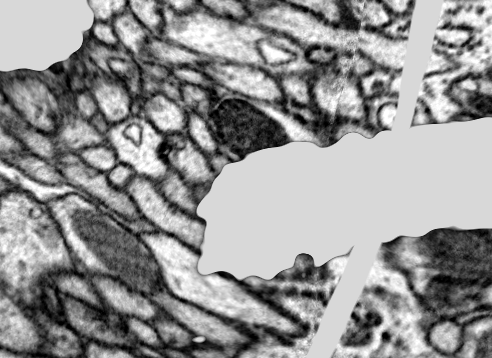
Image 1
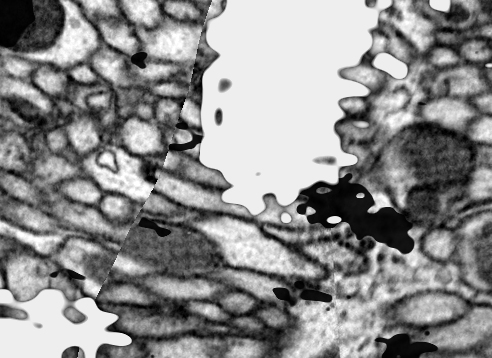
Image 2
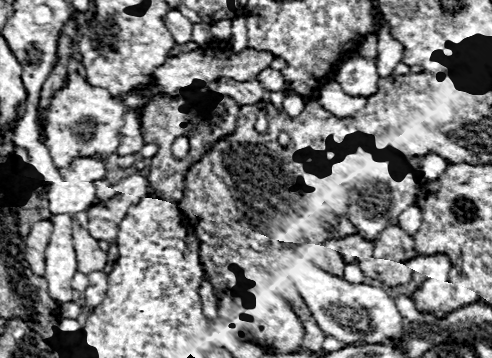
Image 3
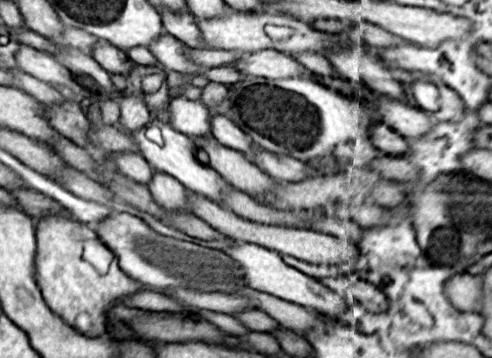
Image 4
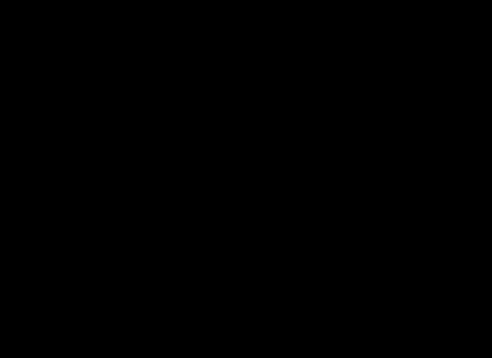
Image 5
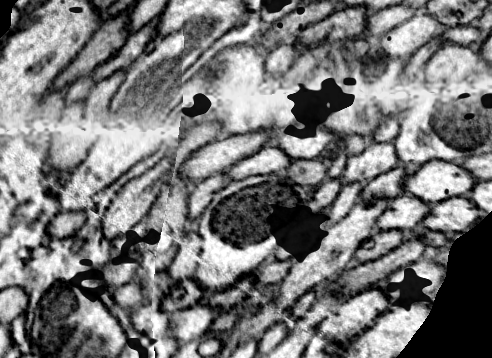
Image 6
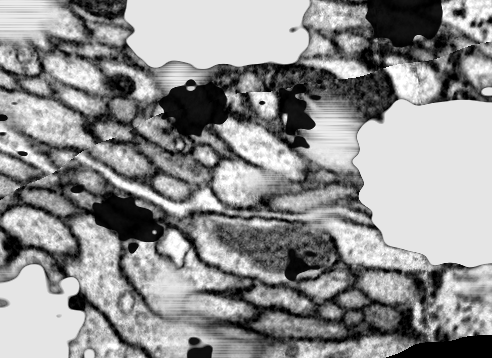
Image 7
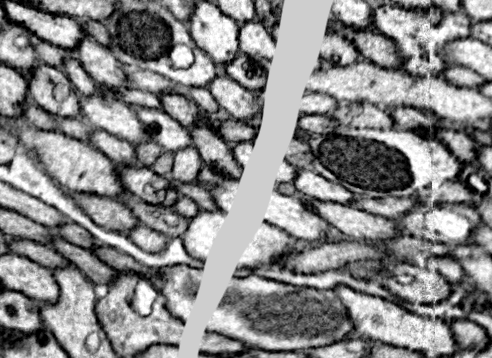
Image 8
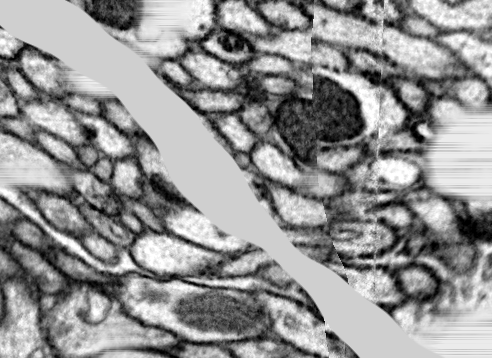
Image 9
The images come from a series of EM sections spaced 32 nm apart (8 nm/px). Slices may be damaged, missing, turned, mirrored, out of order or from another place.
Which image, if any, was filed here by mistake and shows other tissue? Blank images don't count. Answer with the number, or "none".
3

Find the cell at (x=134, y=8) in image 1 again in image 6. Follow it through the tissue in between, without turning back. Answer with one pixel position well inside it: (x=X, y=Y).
(x=390, y=185)

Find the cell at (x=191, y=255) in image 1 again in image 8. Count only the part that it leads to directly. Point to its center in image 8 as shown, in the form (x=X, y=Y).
(x=372, y=317)

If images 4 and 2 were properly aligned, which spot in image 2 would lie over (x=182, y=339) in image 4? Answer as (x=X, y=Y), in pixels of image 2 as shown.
(x=174, y=335)

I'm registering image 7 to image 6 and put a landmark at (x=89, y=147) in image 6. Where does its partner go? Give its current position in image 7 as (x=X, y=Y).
(x=378, y=270)

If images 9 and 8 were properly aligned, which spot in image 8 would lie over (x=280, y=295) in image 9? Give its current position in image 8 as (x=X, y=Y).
(x=364, y=293)

